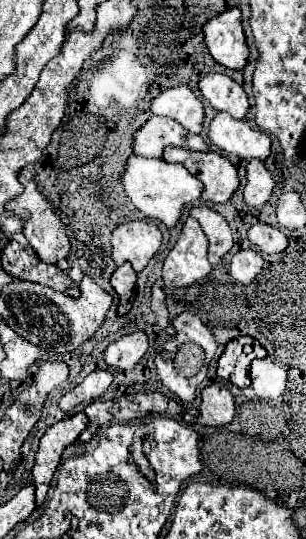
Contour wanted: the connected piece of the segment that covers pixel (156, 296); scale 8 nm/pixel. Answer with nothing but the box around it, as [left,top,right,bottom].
[151,282,175,334]

